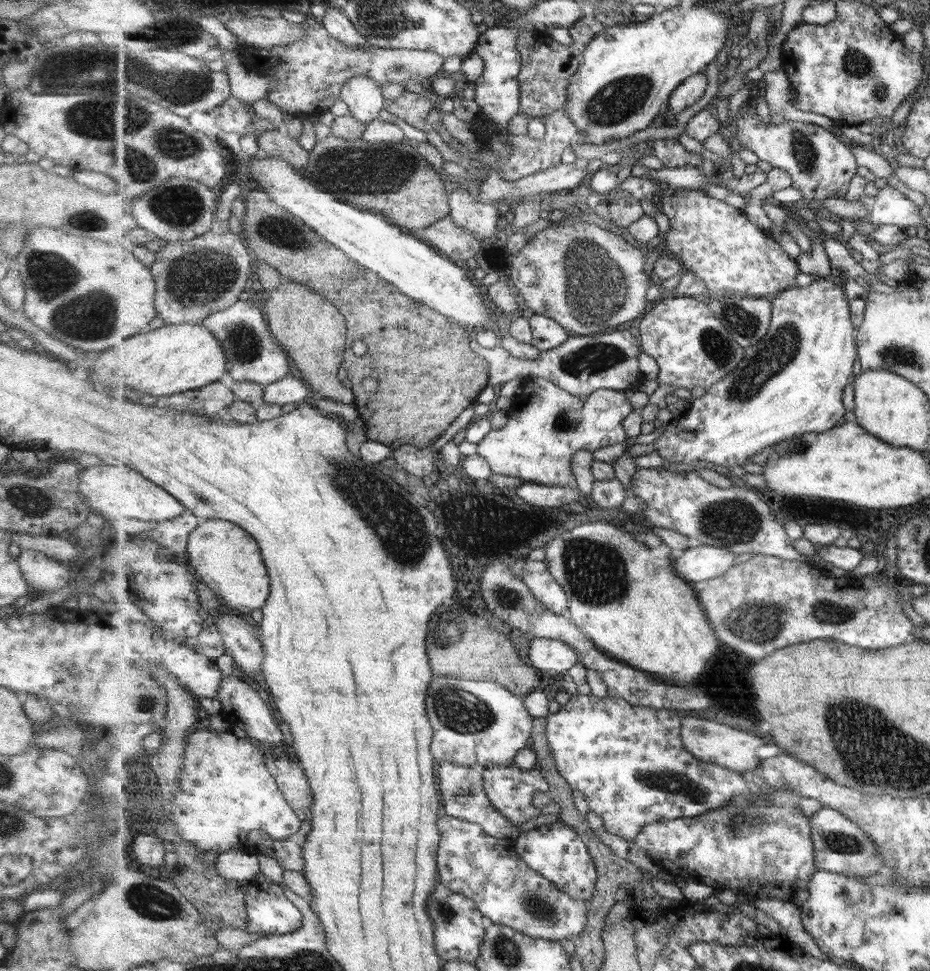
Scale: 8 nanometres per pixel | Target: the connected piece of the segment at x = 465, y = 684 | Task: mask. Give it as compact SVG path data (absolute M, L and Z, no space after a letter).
M437 676L428 690L427 704L435 729L432 753L439 762L480 769L489 763L509 766L527 746L535 727L535 717L525 708L524 698L494 682Z

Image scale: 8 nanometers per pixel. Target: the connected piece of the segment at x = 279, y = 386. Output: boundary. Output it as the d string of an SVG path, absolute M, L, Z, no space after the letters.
M287 375L283 380L264 388L266 403L285 406L285 404L303 403L314 392L303 378Z

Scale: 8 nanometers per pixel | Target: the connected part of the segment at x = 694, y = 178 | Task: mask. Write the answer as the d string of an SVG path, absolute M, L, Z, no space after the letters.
M687 166L683 168L661 167L660 169L651 169L646 175L649 179L655 181L666 181L679 189L701 189L704 184L714 184L717 174L705 175L701 168Z

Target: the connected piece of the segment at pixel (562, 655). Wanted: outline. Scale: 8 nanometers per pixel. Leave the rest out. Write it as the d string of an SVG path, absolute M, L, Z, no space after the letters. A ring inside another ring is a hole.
M534 637L529 645L531 664L539 670L557 670L565 673L579 664L579 653L561 640Z

